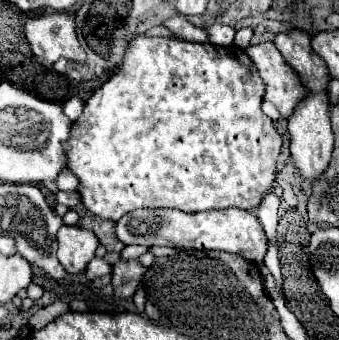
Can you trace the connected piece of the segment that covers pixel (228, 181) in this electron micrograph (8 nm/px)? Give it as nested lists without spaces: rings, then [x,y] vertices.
[[[137,36],[129,42],[129,48],[123,56],[121,68],[93,92],[93,96],[85,102],[83,114],[73,122],[71,136],[65,142],[67,168],[79,178],[77,194],[81,196],[81,204],[95,216],[117,222],[123,214],[137,208],[179,208],[183,212],[201,212],[211,208],[245,208],[253,210],[265,194],[269,194],[275,182],[275,162],[281,152],[281,136],[273,126],[273,120],[261,112],[261,100],[265,94],[265,84],[257,74],[255,64],[249,56],[235,46],[213,46],[213,44],[197,44],[185,42],[179,38],[147,38]]]

